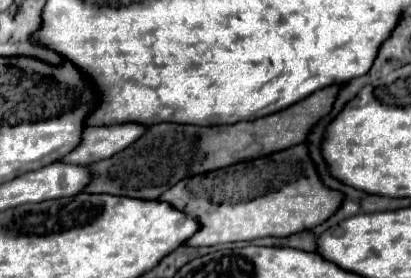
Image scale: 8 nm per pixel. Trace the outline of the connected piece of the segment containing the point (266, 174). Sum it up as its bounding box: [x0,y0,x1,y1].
[158,143,342,247]

